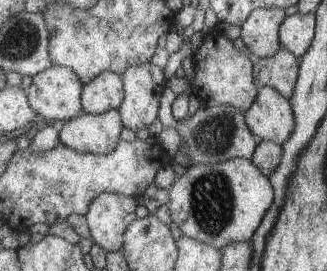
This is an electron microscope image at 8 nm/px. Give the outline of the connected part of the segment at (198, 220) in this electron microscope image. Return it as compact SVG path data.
M240 157L232 158L232 160L221 162L220 164L188 166L183 175L175 177L169 190L170 200L166 202L166 206L168 206L168 211L174 224L180 228L182 234L217 247L218 250L237 242L250 241L253 234L260 228L265 214L269 212L276 200L276 189L272 184L272 180L266 178L250 162L250 159Z

